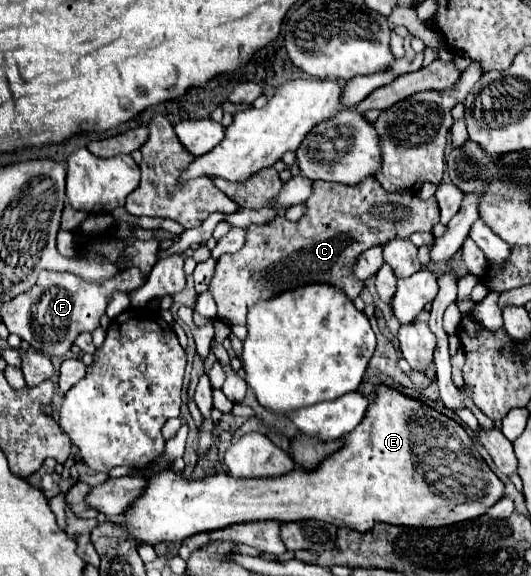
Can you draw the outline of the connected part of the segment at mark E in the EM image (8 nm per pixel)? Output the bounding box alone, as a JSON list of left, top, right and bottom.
[116,385,504,545]

